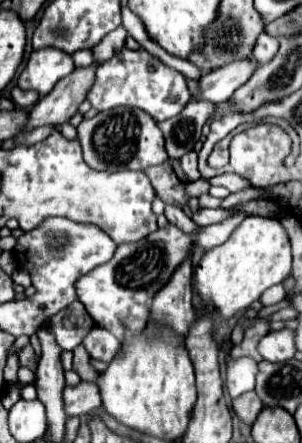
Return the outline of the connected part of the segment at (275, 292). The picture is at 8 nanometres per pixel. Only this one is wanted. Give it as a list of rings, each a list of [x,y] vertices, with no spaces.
[[[276,284],[276,286],[270,286],[262,296],[260,296],[260,304],[262,306],[270,306],[270,304],[278,304],[280,300],[284,300],[286,296],[286,290],[282,284]]]

